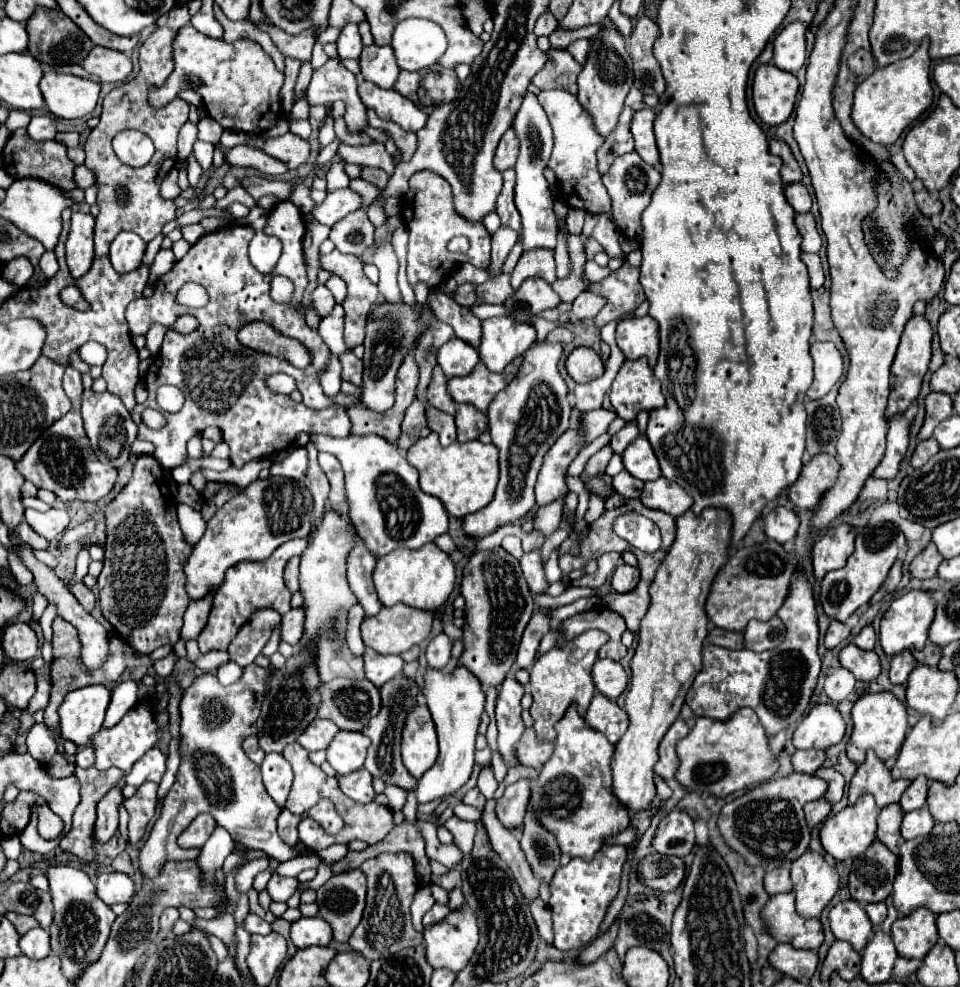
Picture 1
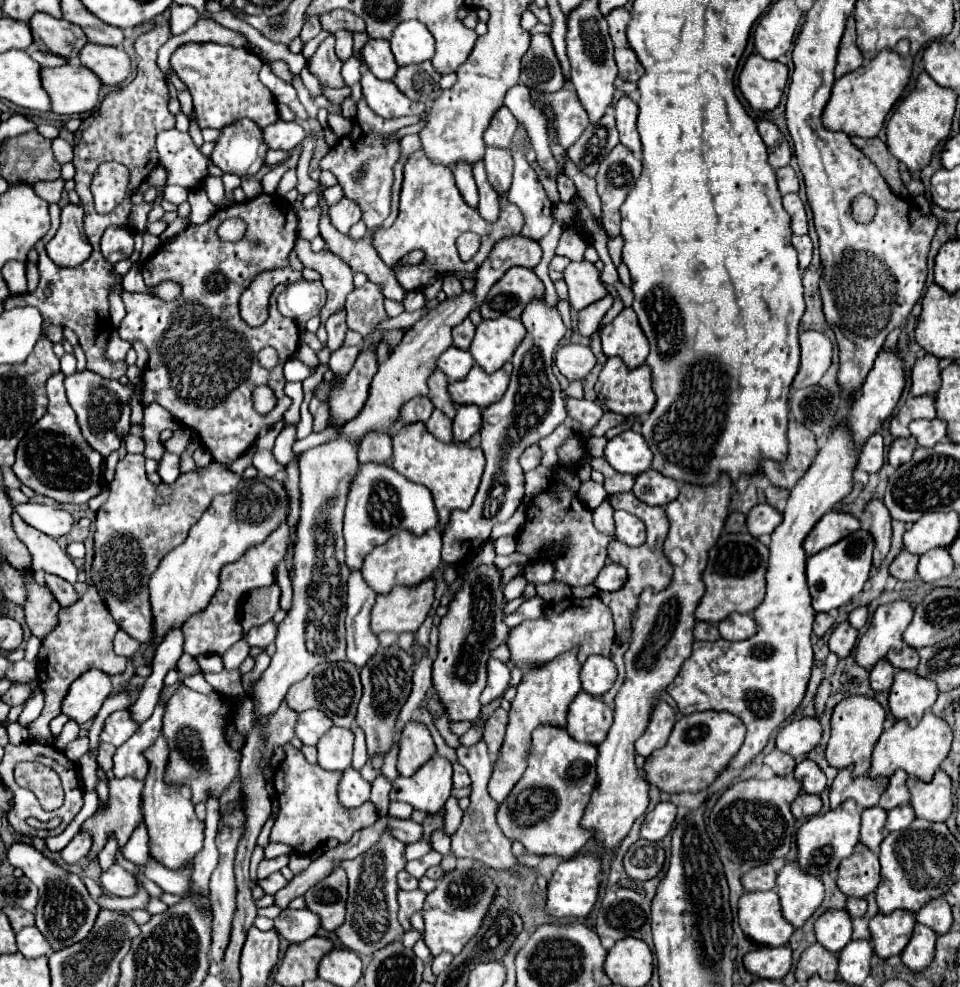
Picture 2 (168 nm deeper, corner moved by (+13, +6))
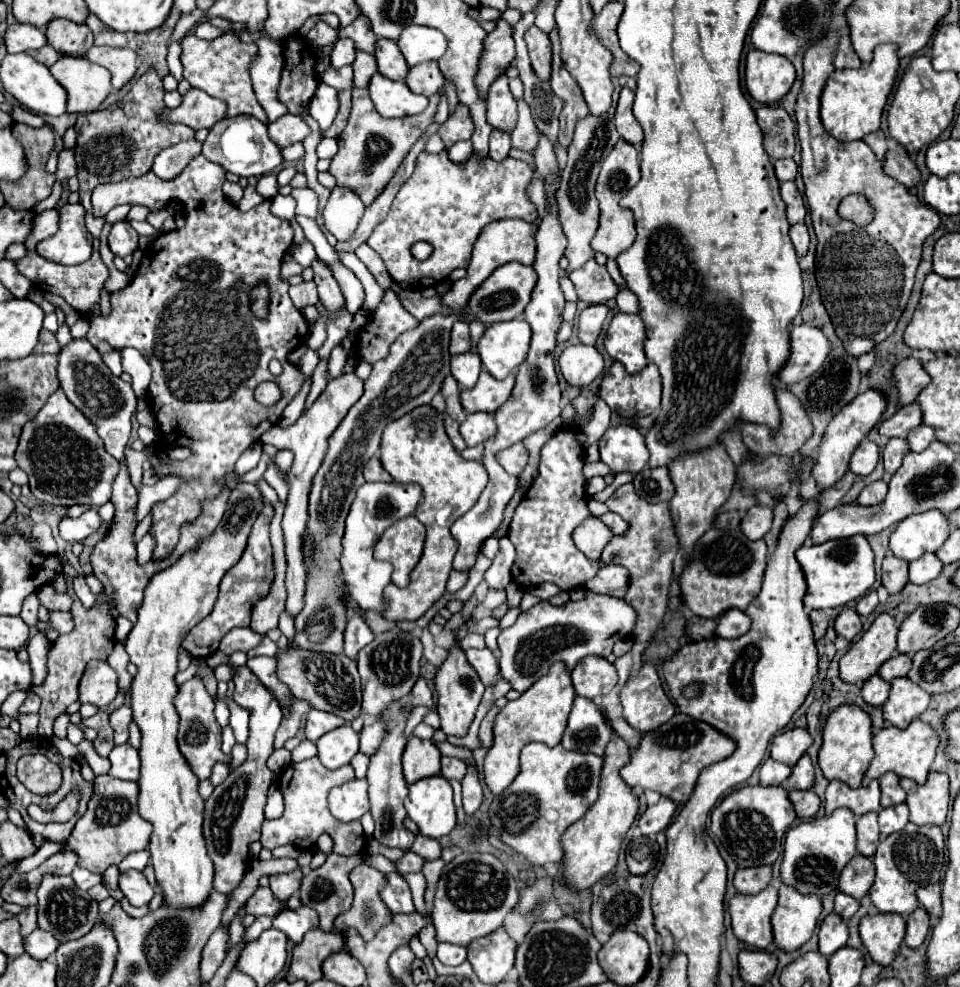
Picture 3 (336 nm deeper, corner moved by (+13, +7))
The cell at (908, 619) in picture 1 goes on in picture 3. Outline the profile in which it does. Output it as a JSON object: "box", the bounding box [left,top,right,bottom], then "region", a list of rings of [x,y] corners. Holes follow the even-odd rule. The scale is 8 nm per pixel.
{"box":[840,613,896,683],"region":[[[880,613],[870,629],[840,659],[840,677],[848,683],[858,683],[876,675],[878,667],[896,651],[896,633],[896,619]]]}

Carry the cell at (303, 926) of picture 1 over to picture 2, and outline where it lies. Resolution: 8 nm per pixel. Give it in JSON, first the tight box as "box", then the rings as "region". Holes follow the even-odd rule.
{"box":[274,908,320,944],"region":[[[286,908],[280,912],[280,916],[274,922],[276,922],[276,932],[292,944],[304,942],[304,940],[316,936],[316,932],[320,928],[320,918],[314,912],[310,912],[308,908],[304,908],[304,910]]]}

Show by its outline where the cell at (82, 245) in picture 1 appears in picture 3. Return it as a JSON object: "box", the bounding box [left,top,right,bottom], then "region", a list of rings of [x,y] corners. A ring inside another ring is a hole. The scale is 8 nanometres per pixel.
{"box":[38,203,92,265],"region":[[[68,203],[60,209],[60,229],[58,229],[56,235],[38,243],[38,253],[44,259],[50,259],[50,261],[60,263],[60,265],[80,265],[86,259],[90,259],[90,255],[92,255],[92,235],[84,227],[84,207],[80,203],[78,205]]]}

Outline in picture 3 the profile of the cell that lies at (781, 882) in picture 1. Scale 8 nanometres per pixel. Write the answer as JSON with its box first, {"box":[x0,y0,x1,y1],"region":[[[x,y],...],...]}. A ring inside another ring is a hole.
{"box":[734,865,772,893],"region":[[[760,865],[750,869],[736,871],[734,887],[740,893],[758,893],[760,889],[766,889],[772,879],[772,865]]]}

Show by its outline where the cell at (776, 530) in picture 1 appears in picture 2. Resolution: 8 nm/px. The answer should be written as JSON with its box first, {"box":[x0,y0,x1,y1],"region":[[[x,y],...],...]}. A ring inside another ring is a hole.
{"box":[746,504,782,538],"region":[[[756,504],[746,516],[746,528],[756,538],[764,534],[772,534],[780,522],[782,522],[782,514],[770,504]]]}

